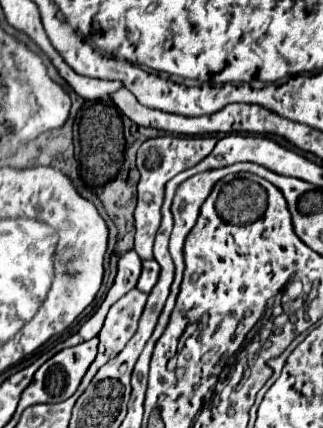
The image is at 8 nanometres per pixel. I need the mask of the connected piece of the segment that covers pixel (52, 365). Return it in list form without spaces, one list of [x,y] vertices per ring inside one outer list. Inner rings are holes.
[[[97,338],[93,340],[87,340],[85,344],[79,344],[75,348],[65,348],[61,350],[59,354],[55,354],[53,358],[49,358],[33,376],[33,384],[29,384],[23,394],[21,394],[21,400],[19,400],[19,410],[25,410],[33,404],[57,404],[57,402],[63,402],[67,400],[69,396],[75,394],[81,378],[85,376],[87,368],[91,366],[91,362],[95,360],[95,354],[97,354]]]

